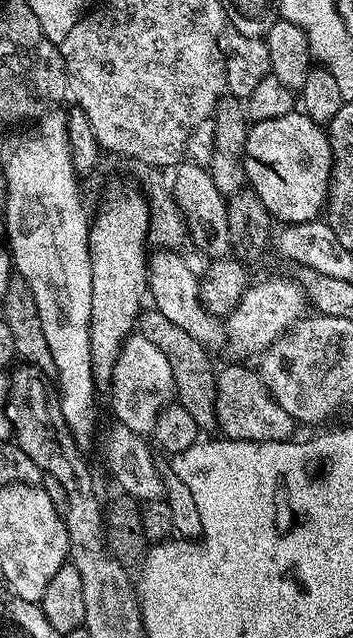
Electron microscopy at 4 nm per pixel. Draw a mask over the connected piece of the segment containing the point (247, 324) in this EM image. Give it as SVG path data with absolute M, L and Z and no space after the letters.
M275 276L272 280L261 281L260 284L252 283L241 302L237 302L237 306L225 318L225 348L235 358L247 358L243 356L251 356L254 352L262 354L273 346L273 342L277 342L277 338L281 338L304 319L308 308L307 293L296 281L294 284L291 280L282 280Z

